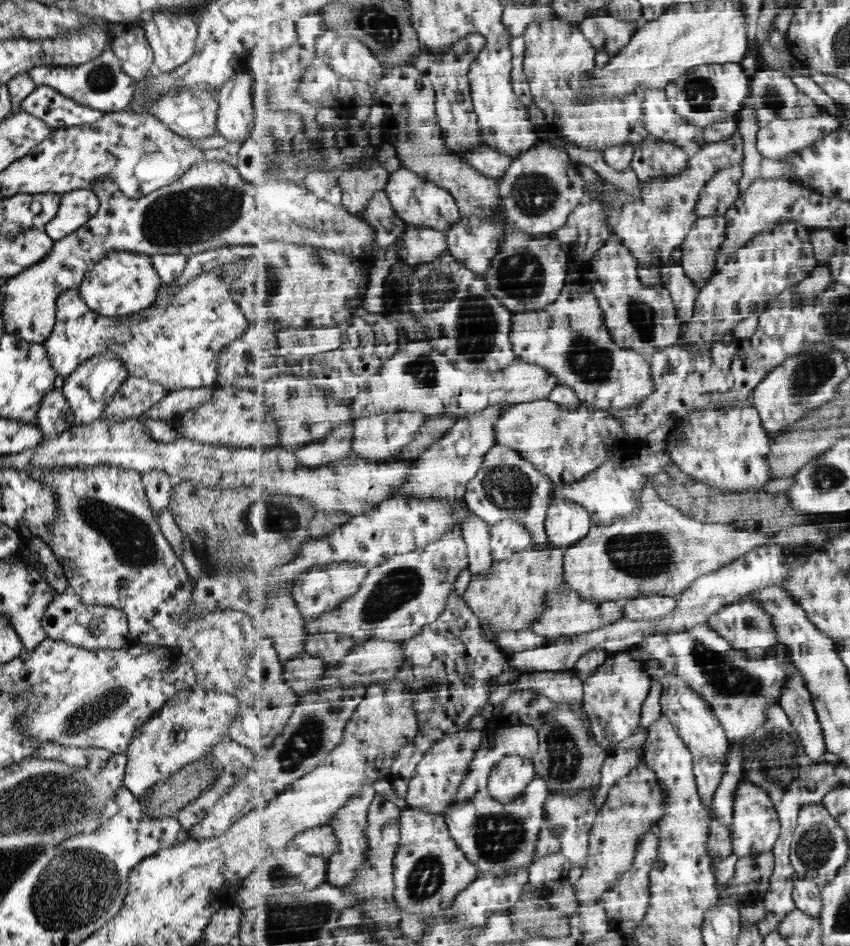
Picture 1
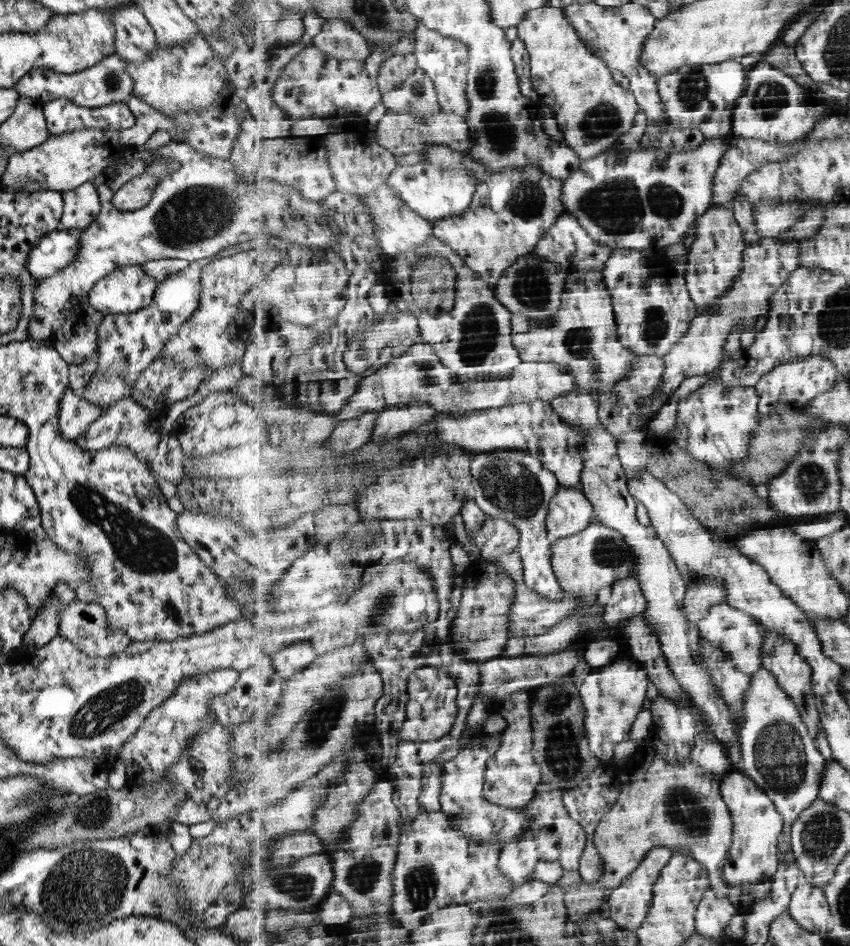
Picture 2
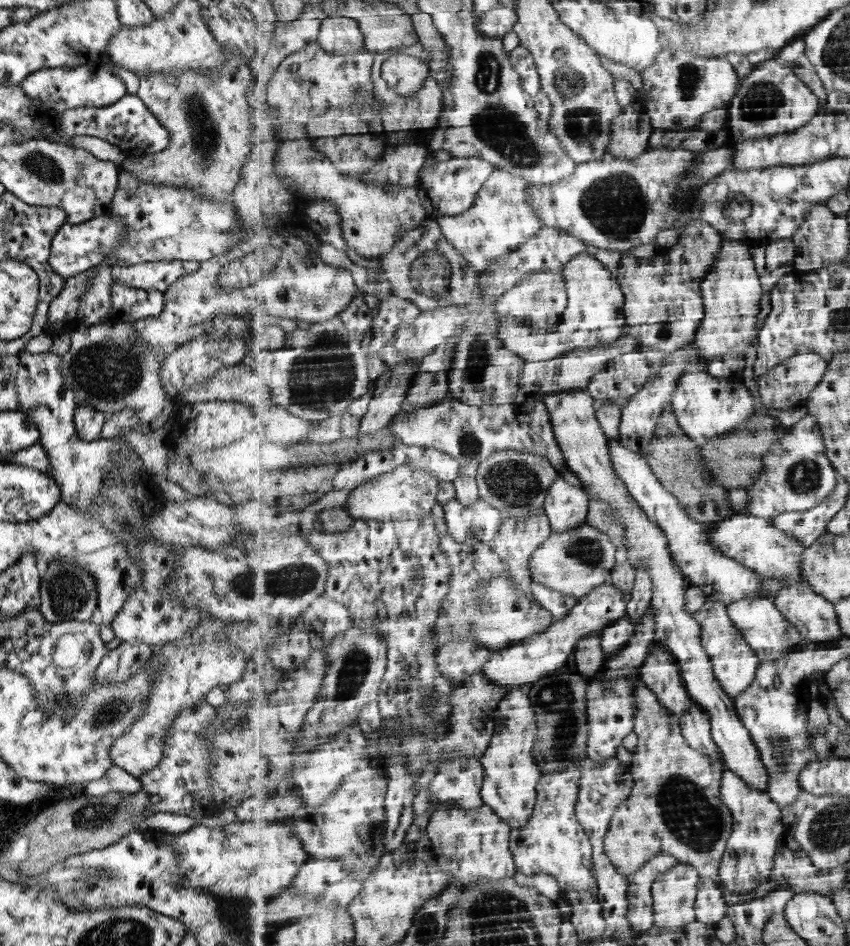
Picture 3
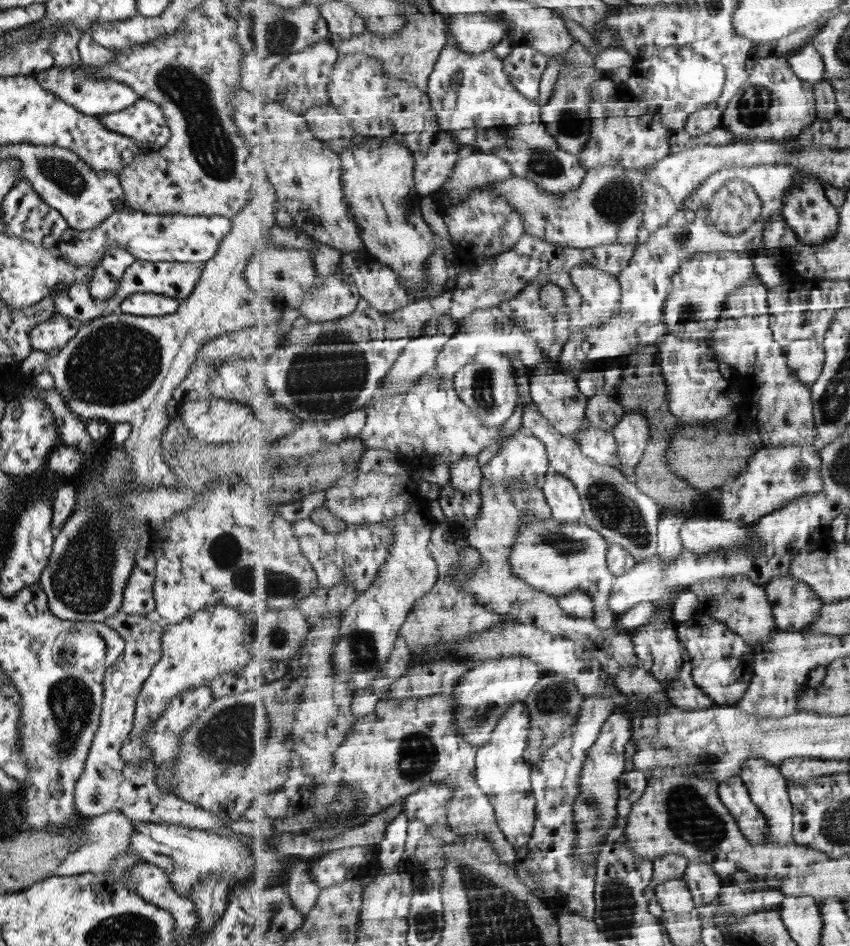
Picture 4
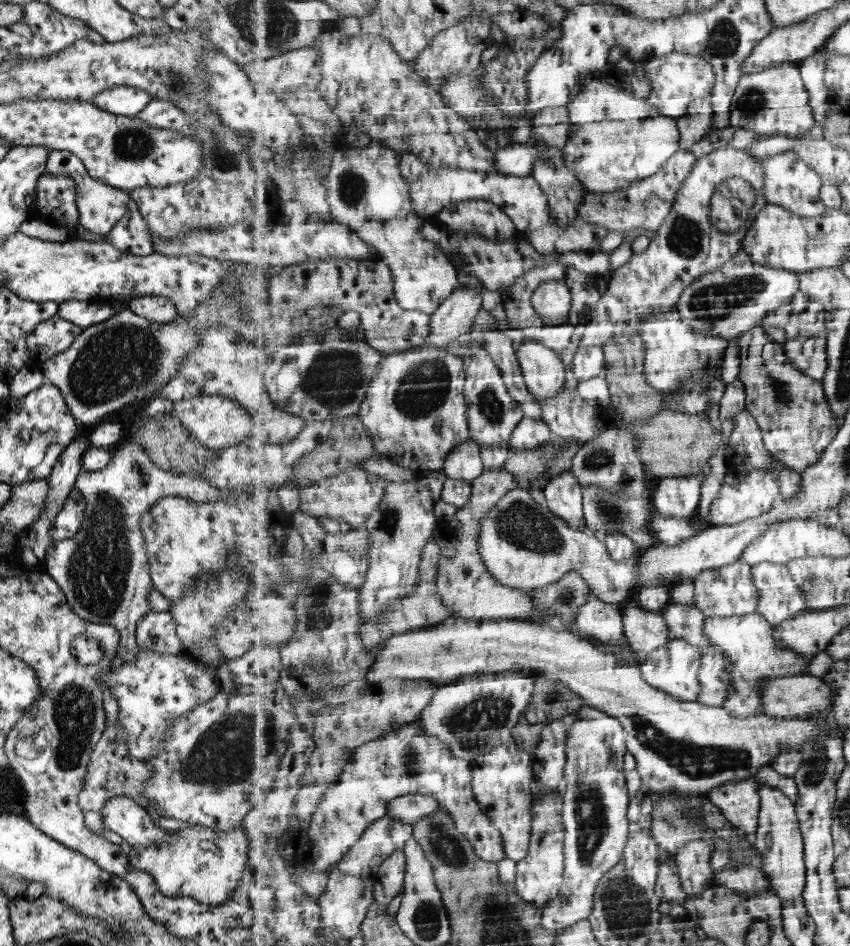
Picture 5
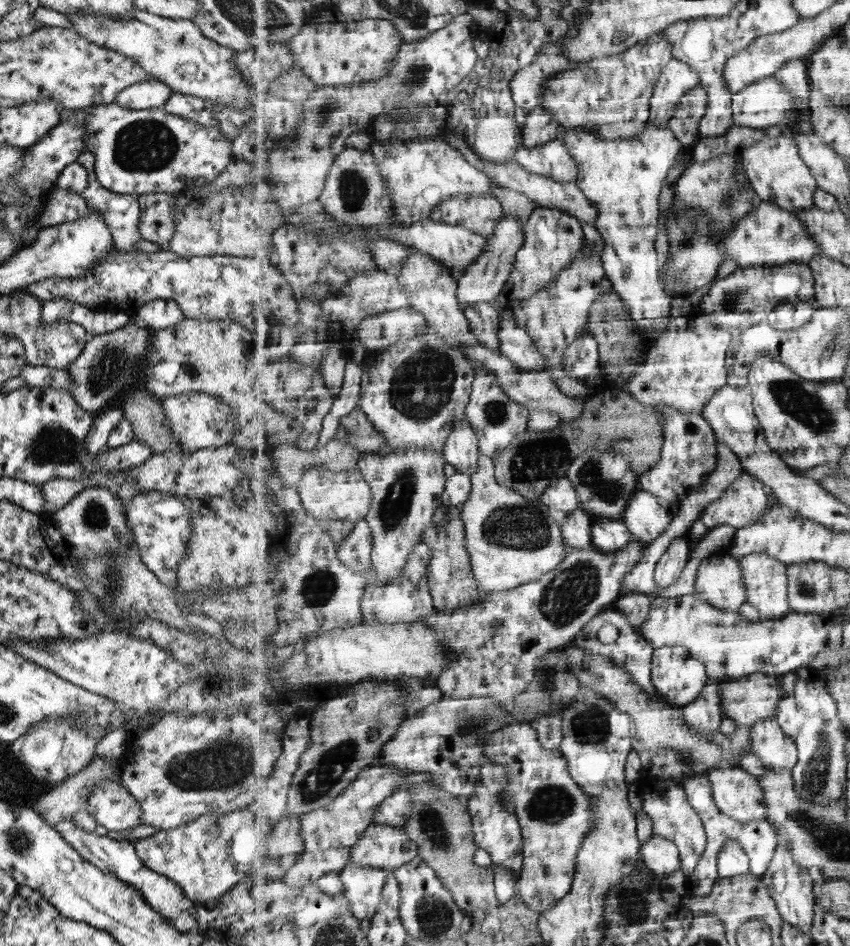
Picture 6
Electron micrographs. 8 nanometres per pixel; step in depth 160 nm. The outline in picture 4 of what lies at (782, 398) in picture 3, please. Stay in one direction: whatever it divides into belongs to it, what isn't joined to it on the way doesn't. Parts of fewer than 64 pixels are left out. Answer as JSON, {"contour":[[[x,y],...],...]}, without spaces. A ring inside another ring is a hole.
{"contour":[[[795,340],[787,349],[788,364],[804,384],[811,386],[826,366],[826,350],[815,340]]]}

